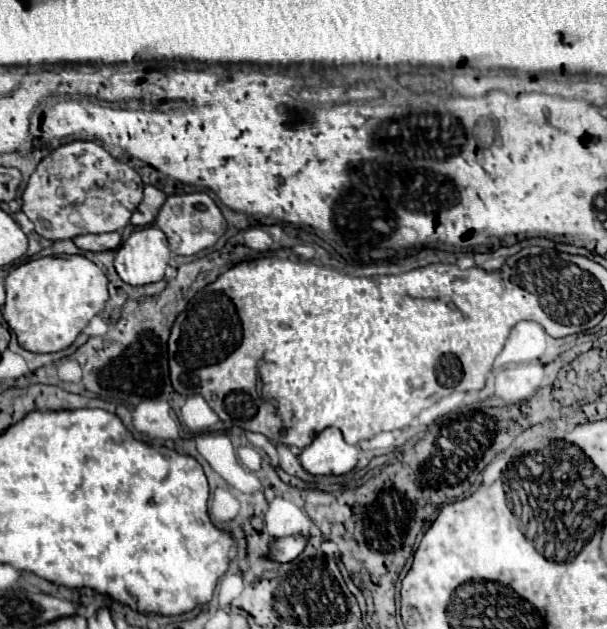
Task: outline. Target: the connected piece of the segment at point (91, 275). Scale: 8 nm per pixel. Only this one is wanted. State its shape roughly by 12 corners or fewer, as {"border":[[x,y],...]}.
{"border":[[79,254],[5,278],[3,318],[31,352],[69,348],[107,276]]}

